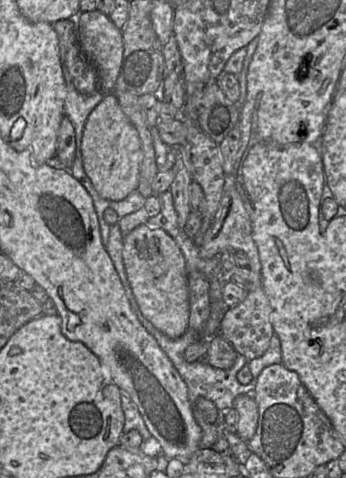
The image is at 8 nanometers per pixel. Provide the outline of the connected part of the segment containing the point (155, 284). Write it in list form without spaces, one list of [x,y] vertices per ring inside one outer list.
[[[142,224],[124,237],[123,261],[143,317],[169,338],[181,336],[189,320],[188,273],[184,255],[175,240],[161,228]]]

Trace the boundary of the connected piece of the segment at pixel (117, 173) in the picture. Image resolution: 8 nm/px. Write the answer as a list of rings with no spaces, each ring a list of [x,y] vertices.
[[[113,93],[106,94],[88,116],[81,151],[85,173],[102,198],[121,201],[137,191],[143,158],[141,140],[137,129],[125,115]]]

